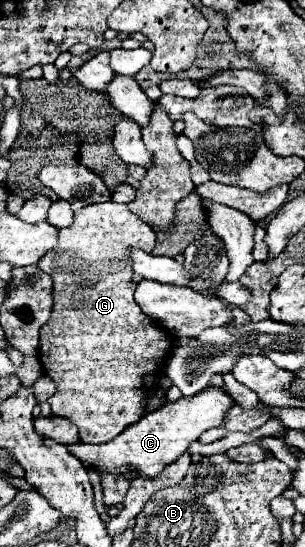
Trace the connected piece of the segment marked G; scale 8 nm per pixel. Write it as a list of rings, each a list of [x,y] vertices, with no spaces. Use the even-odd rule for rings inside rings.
[[[113,200],[103,204],[91,204],[75,212],[75,222],[69,228],[59,230],[59,248],[39,260],[39,268],[53,278],[53,312],[49,322],[41,328],[39,360],[43,372],[53,378],[57,392],[47,400],[55,416],[69,418],[79,428],[79,438],[85,444],[101,444],[119,436],[127,426],[143,418],[147,392],[139,392],[153,384],[151,376],[159,374],[175,346],[171,332],[155,324],[135,302],[133,294],[137,284],[131,280],[133,264],[131,252],[153,252],[155,232],[139,216],[135,216],[127,204]]]

